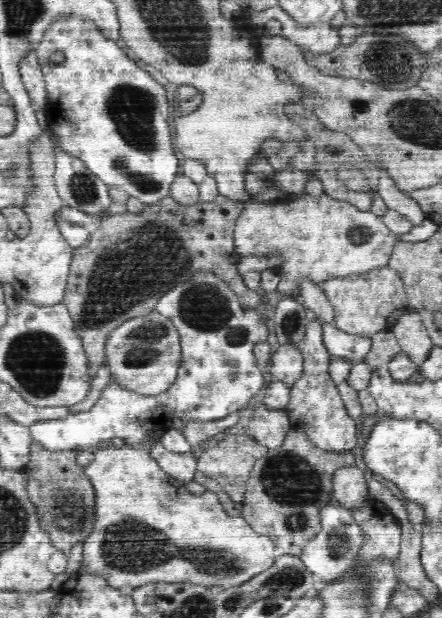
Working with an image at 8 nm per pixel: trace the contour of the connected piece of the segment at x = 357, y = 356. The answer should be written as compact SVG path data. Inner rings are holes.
M324 323L322 326L323 343L328 352L336 358L358 363L370 352L373 338L369 335L352 335L336 328L335 324Z

